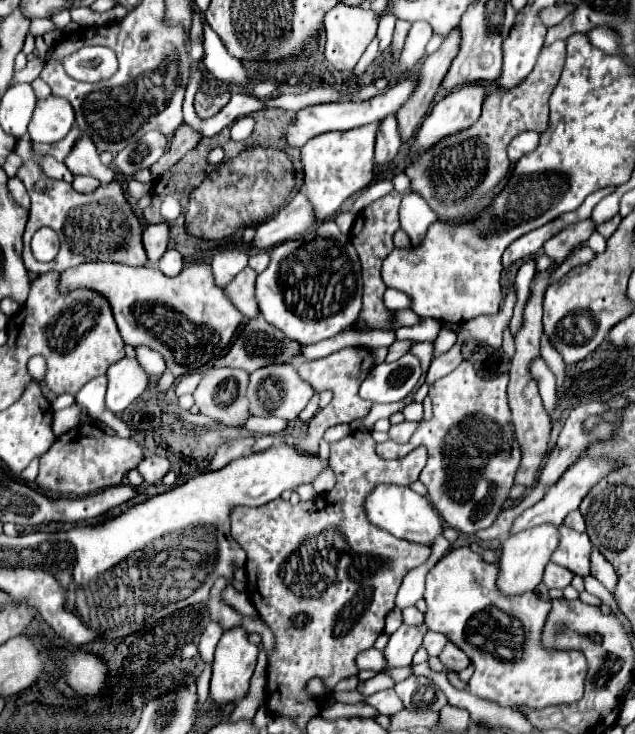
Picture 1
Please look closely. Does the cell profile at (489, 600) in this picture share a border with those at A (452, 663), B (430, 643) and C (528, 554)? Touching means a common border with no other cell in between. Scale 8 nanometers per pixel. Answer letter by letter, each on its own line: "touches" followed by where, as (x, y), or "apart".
A: touches (462, 650)
B: touches (440, 632)
C: touches (502, 589)

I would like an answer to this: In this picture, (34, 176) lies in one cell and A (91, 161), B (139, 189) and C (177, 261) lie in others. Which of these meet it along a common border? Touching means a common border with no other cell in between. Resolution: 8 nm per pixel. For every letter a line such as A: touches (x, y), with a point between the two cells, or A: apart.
A: touches (109, 182)
B: touches (127, 195)
C: touches (161, 256)

